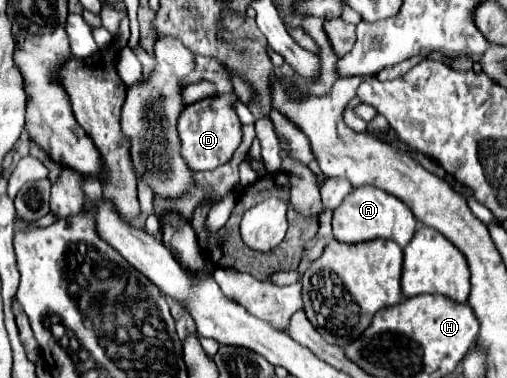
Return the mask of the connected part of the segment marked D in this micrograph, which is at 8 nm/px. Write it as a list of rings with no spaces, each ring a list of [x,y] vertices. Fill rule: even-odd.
[[[234,92],[218,94],[214,98],[204,98],[200,102],[184,106],[178,118],[178,136],[180,136],[180,156],[190,166],[190,170],[206,172],[226,164],[234,150],[240,144],[240,120],[232,108],[237,96]]]

